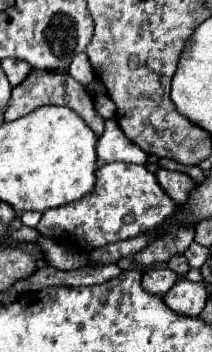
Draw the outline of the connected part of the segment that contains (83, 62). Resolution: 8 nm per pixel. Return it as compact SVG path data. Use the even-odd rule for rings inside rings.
M86 53L76 55L76 57L72 59L68 71L70 71L70 75L72 75L78 83L82 83L82 85L88 85L88 83L94 79L94 69L92 69Z

